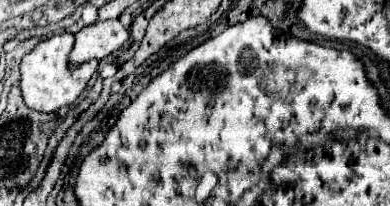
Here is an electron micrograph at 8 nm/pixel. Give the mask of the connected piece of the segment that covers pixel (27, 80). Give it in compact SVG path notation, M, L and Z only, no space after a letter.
M61 32L61 34L53 34L51 38L39 42L29 54L25 54L21 58L21 80L19 80L19 88L23 94L23 102L27 108L37 110L37 112L55 112L61 106L71 106L79 94L85 90L89 78L95 74L97 70L97 60L89 60L85 64L81 64L79 68L69 70L67 62L69 62L69 52L73 48L73 40L75 36L69 32Z

